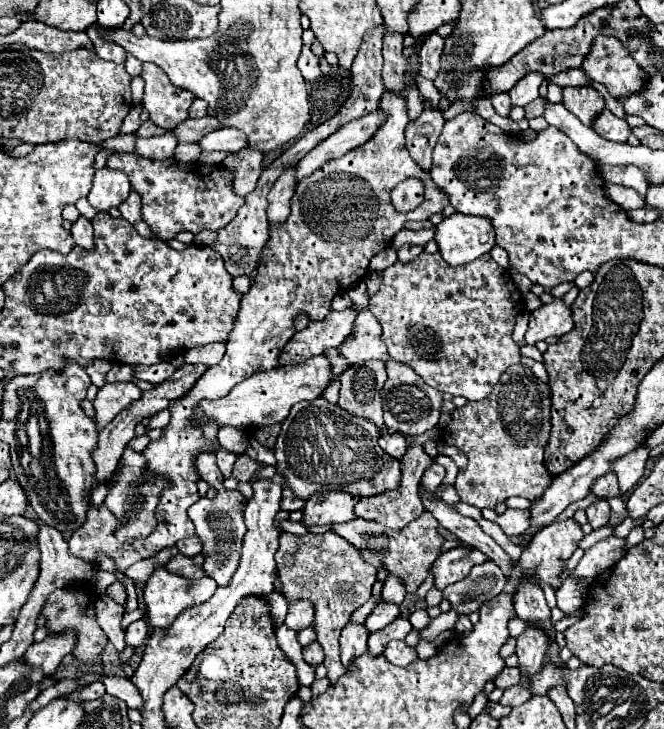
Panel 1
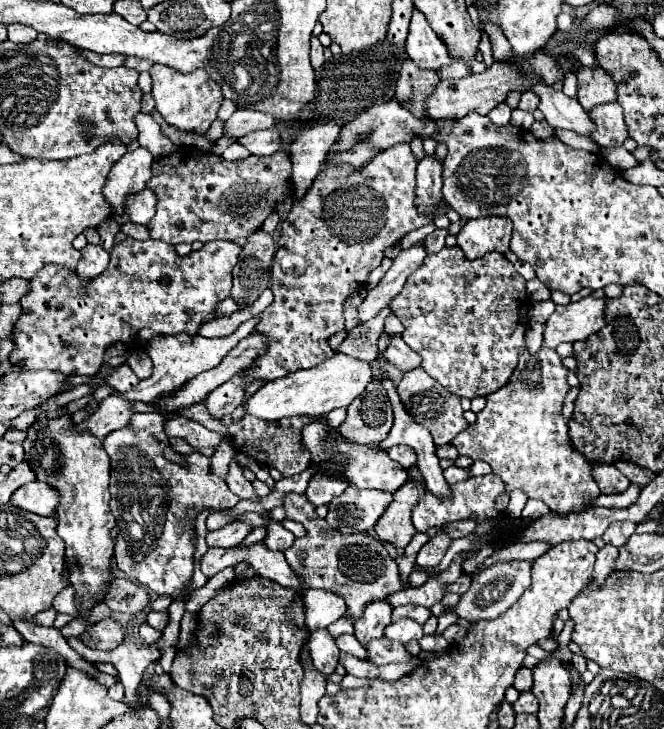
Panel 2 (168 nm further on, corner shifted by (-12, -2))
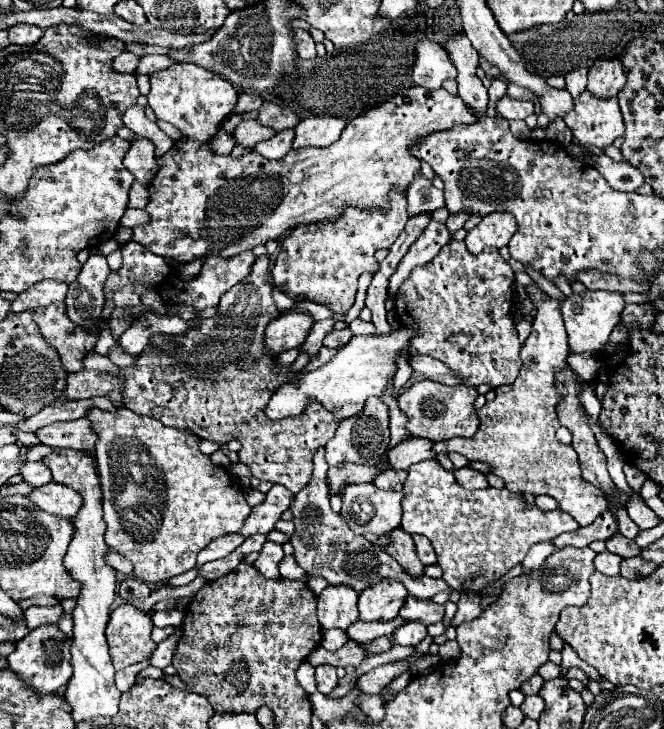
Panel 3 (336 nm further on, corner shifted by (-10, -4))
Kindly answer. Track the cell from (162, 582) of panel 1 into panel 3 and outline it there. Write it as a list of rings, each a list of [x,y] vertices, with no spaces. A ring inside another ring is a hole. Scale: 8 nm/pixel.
[[[92,408],[88,412],[88,418],[92,422],[92,428],[94,432],[100,436],[98,444],[96,444],[96,464],[98,464],[98,472],[100,472],[100,480],[102,480],[102,492],[104,492],[104,520],[108,524],[108,530],[106,530],[106,544],[116,550],[120,556],[124,556],[126,560],[132,562],[134,570],[132,570],[132,576],[138,576],[140,580],[148,582],[148,584],[162,584],[170,578],[174,578],[176,574],[182,574],[182,572],[188,572],[190,568],[196,566],[196,556],[202,548],[206,548],[214,538],[218,536],[224,536],[228,532],[238,532],[238,528],[242,528],[242,520],[250,514],[250,504],[244,500],[244,494],[242,494],[242,488],[238,484],[238,480],[226,472],[224,468],[220,466],[214,466],[210,462],[208,456],[204,456],[200,450],[198,450],[198,438],[194,434],[186,434],[178,428],[170,428],[170,426],[164,426],[160,420],[154,420],[150,416],[140,416],[140,414],[134,414],[132,410],[126,410],[126,408],[118,408],[116,412],[104,412],[104,410],[98,410],[98,408]]]

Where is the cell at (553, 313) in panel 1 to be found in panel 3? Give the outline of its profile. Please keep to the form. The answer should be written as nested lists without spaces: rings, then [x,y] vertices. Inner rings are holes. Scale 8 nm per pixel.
[[[594,290],[584,296],[570,296],[560,304],[560,312],[564,318],[566,334],[568,334],[568,346],[572,352],[598,352],[606,346],[610,332],[618,324],[618,316],[622,314],[624,300],[620,292],[604,292]]]

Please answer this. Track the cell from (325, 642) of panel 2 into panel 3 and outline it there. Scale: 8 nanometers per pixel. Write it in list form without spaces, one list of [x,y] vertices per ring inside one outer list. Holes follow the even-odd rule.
[[[320,664],[316,668],[316,682],[318,682],[318,690],[322,694],[330,694],[336,686],[338,686],[338,676],[336,676],[336,668],[330,664]]]

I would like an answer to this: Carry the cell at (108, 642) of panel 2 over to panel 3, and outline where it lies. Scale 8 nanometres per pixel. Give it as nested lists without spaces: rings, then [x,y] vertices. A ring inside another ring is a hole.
[[[120,604],[110,612],[106,640],[116,670],[148,658],[148,654],[156,648],[156,644],[150,640],[152,628],[154,624],[150,616],[132,604]]]

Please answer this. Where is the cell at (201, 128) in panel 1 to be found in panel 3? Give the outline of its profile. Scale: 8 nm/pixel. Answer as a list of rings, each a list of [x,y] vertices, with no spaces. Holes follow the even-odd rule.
[[[262,104],[260,110],[258,110],[258,122],[262,126],[268,126],[268,128],[274,128],[276,132],[278,130],[286,130],[286,128],[294,128],[298,124],[298,116],[288,110],[288,108],[280,108],[276,104]]]

